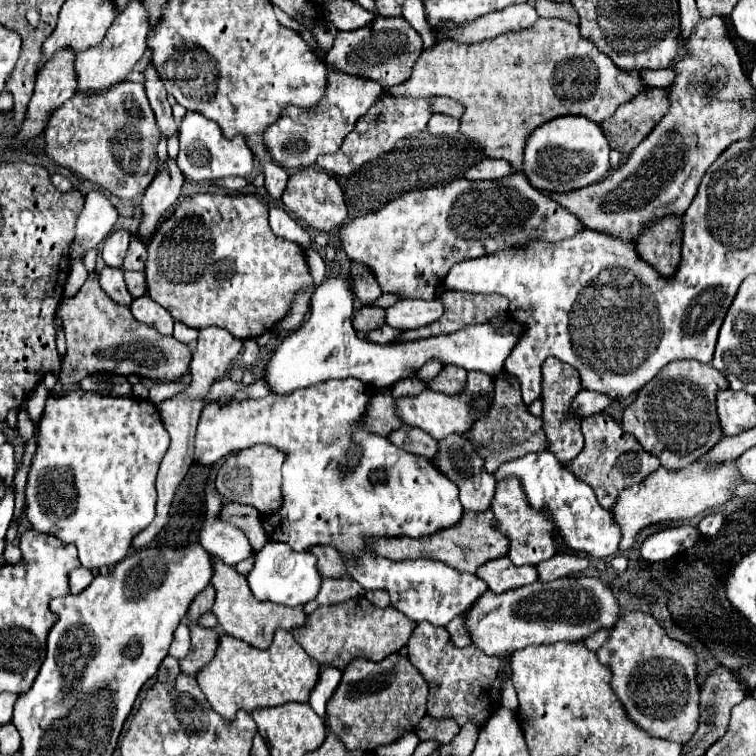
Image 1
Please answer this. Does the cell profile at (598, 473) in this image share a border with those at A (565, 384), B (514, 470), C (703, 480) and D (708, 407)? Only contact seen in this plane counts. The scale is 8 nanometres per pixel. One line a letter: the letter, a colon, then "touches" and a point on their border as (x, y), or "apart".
A: touches (583, 443)
B: touches (589, 487)
C: touches (632, 485)
D: touches (639, 442)

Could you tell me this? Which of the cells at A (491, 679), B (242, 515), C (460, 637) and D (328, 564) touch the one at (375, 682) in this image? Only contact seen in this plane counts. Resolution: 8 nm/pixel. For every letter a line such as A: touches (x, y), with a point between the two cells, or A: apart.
A: touches (422, 676)
B: apart
C: apart
D: apart

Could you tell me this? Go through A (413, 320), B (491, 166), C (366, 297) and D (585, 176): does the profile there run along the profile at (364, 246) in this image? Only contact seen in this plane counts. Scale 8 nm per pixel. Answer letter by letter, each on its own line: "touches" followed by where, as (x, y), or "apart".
A: touches (419, 299)
B: touches (488, 179)
C: touches (370, 272)
D: touches (530, 183)

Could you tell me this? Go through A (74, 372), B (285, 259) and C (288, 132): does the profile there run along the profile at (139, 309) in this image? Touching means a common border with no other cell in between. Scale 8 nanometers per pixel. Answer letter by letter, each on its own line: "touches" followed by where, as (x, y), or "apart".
A: touches (147, 324)
B: touches (161, 306)
C: apart

